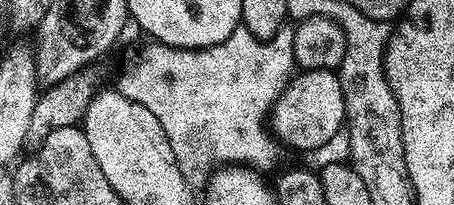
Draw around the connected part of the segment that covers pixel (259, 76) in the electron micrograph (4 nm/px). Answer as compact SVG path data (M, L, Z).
M289 23L283 24L279 27L279 31L275 31L275 35L268 39L256 37L251 31L247 31L244 27L239 27L235 31L231 31L231 35L227 35L227 39L223 39L223 43L215 43L206 49L176 49L170 45L162 45L160 43L148 44L142 47L141 54L137 57L137 62L134 65L127 66L122 71L121 78L115 82L115 88L117 92L123 94L127 99L131 99L135 103L143 103L143 107L147 107L147 111L151 111L151 115L155 115L155 119L159 119L159 127L163 127L163 131L171 143L171 151L175 151L175 159L177 160L179 171L183 171L183 175L188 179L189 184L194 187L204 186L218 167L248 167L253 171L262 171L261 169L272 170L274 168L271 163L273 149L270 148L270 144L274 138L271 136L271 129L267 122L270 120L273 105L295 73L293 59L293 48L295 47L294 26Z

